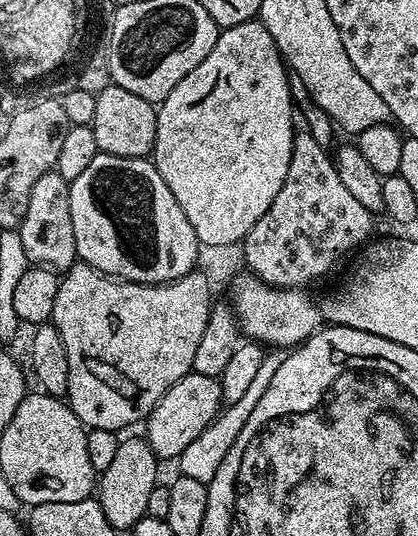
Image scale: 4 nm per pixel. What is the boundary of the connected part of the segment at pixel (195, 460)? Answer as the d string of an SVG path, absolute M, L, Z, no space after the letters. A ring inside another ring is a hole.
M281 348L266 353L265 359L259 367L259 372L253 377L243 397L226 405L221 413L214 418L213 423L207 428L203 428L203 432L199 432L199 436L195 436L195 440L191 440L191 444L187 444L187 448L183 448L179 465L181 465L180 473L184 477L206 484L215 480L215 472L219 472L219 464L223 464L227 452L231 452L231 444L235 444L235 440L239 440L239 432L243 432L243 424L247 424L247 416L251 416L251 412L255 412L255 404L259 404L259 396L263 396L263 392L267 392L267 387L271 385L271 380L275 377L279 364L283 364L285 356L286 351Z

